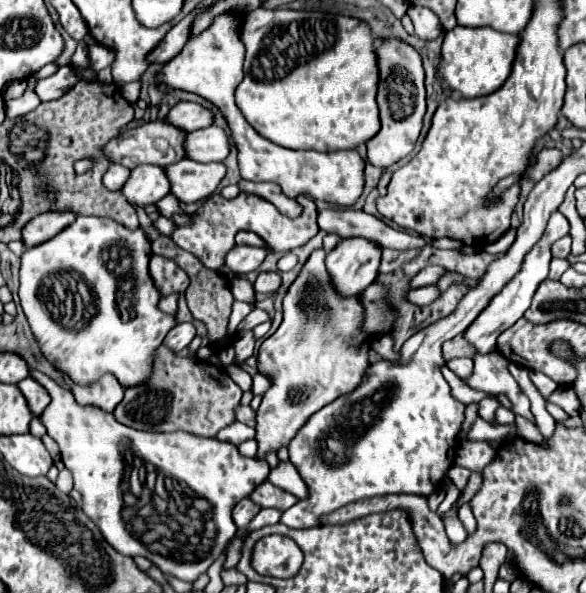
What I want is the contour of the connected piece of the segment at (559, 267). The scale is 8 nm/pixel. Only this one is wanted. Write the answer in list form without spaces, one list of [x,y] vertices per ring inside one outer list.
[[[552,259],[548,279],[560,279],[560,275],[562,275],[568,267],[570,267],[570,265],[568,265],[568,261],[566,261],[566,259]]]

